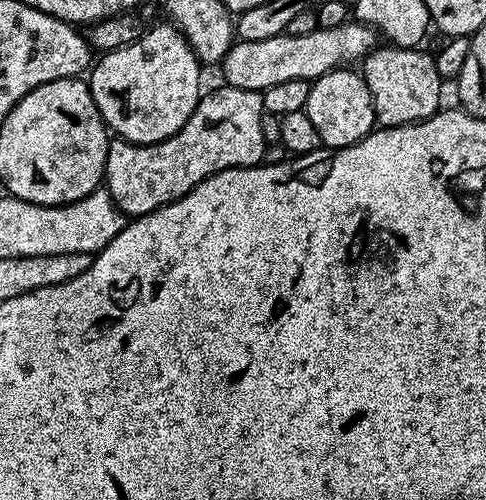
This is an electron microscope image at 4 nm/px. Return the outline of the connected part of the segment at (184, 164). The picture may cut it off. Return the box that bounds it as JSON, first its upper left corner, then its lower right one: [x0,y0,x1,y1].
[104,85,266,217]

